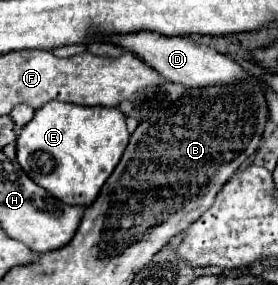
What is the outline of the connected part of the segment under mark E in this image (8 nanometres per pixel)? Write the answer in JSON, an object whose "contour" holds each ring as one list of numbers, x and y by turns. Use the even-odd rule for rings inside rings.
{"contour":[[49,102,17,136,17,162,27,176,69,206,89,206,119,164,129,144,125,116,119,108]]}

